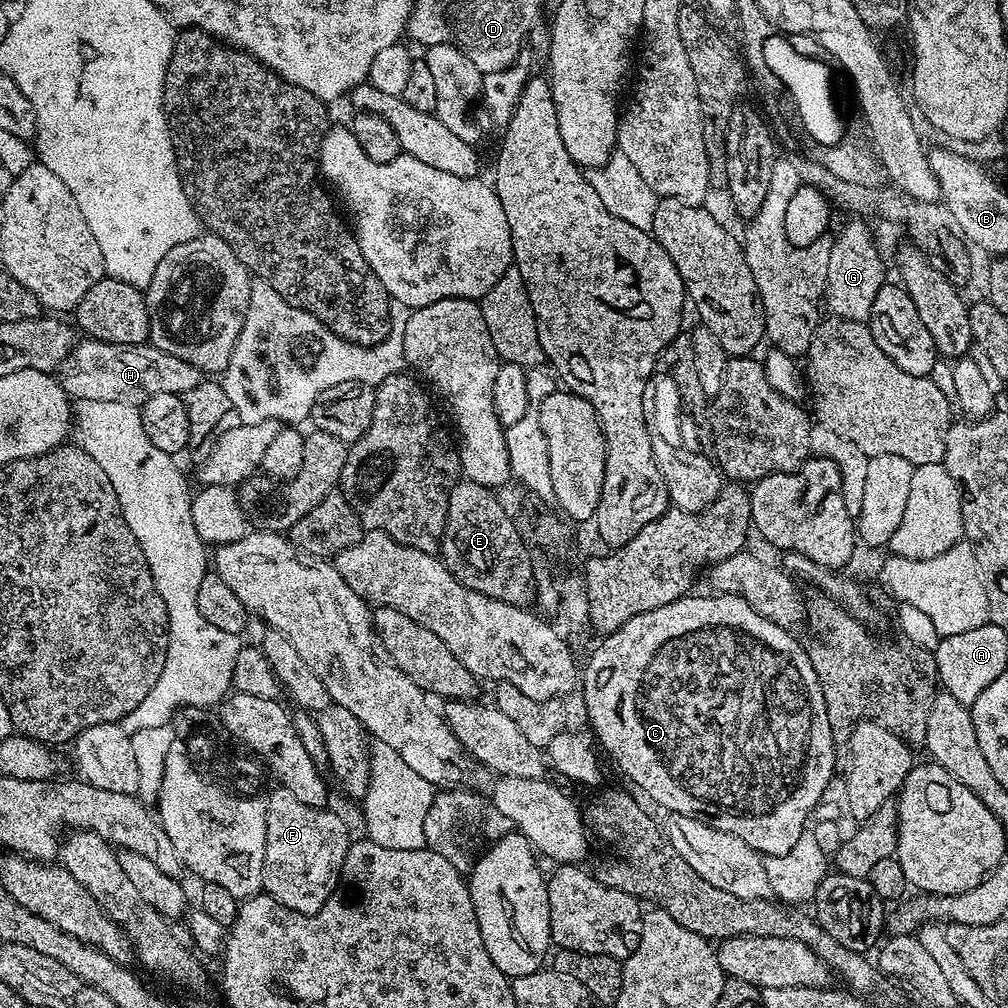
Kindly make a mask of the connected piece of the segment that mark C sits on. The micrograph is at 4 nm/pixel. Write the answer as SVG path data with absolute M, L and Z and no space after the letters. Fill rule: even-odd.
M689 594L680 597L680 599L670 602L666 606L658 606L658 610L650 610L646 614L638 614L634 618L630 618L630 622L623 624L617 632L607 633L603 637L604 640L592 652L592 657L588 660L588 665L582 668L582 688L584 684L584 712L588 715L588 720L592 723L592 732L600 739L602 747L608 751L608 756L653 800L656 804L661 804L665 808L665 813L676 813L678 815L688 815L692 819L703 820L711 827L718 830L728 831L730 834L737 835L738 838L745 840L746 845L750 846L756 852L765 856L781 856L786 854L786 850L794 847L794 842L798 842L798 838L806 830L804 824L808 820L808 815L815 810L820 804L820 799L824 796L824 791L828 788L828 783L832 780L832 771L838 765L838 759L835 754L834 738L831 737L830 723L827 717L826 704L823 702L822 687L819 686L819 680L815 676L814 667L811 666L810 658L804 652L804 645L799 639L792 637L793 633L789 629L778 626L774 622L770 622L766 618L762 618L762 614L758 614L758 610L747 607L742 598L737 596L729 596L727 594L711 594L712 596L695 596Z

